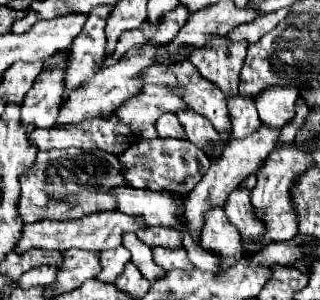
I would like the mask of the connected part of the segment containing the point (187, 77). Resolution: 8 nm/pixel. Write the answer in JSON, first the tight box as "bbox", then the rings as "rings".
{"bbox":[141,60,229,132],"rings":[[[189,60],[171,64],[171,66],[153,64],[153,66],[145,68],[145,72],[141,76],[147,84],[159,84],[159,86],[169,86],[169,88],[177,90],[177,94],[185,100],[185,104],[189,108],[193,108],[197,114],[205,116],[217,128],[217,132],[229,132],[229,110],[227,110],[225,96],[221,96],[221,90],[213,88],[213,84],[209,84],[209,80],[201,80],[201,74],[197,72],[197,68],[193,68],[193,64],[189,64]]]}

